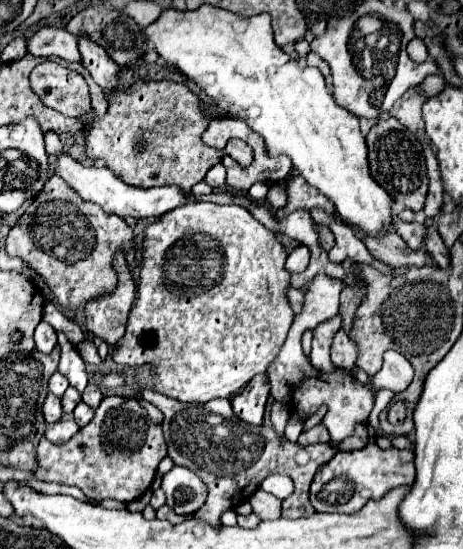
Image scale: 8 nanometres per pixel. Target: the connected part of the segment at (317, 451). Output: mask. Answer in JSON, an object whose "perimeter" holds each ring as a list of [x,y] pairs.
{"perimeter":[[[142,387],[140,394],[164,414],[162,430],[172,462],[176,466],[190,468],[208,486],[206,504],[196,512],[198,520],[220,526],[222,512],[246,502],[270,474],[286,474],[294,480],[294,492],[282,502],[283,517],[296,519],[316,512],[308,500],[308,488],[316,470],[336,454],[334,444],[322,442],[300,446],[298,442],[290,442],[284,436],[278,436],[274,428],[252,426],[240,420],[232,410],[230,400],[224,398],[216,398],[206,404],[182,404],[156,394],[150,388]]]}

